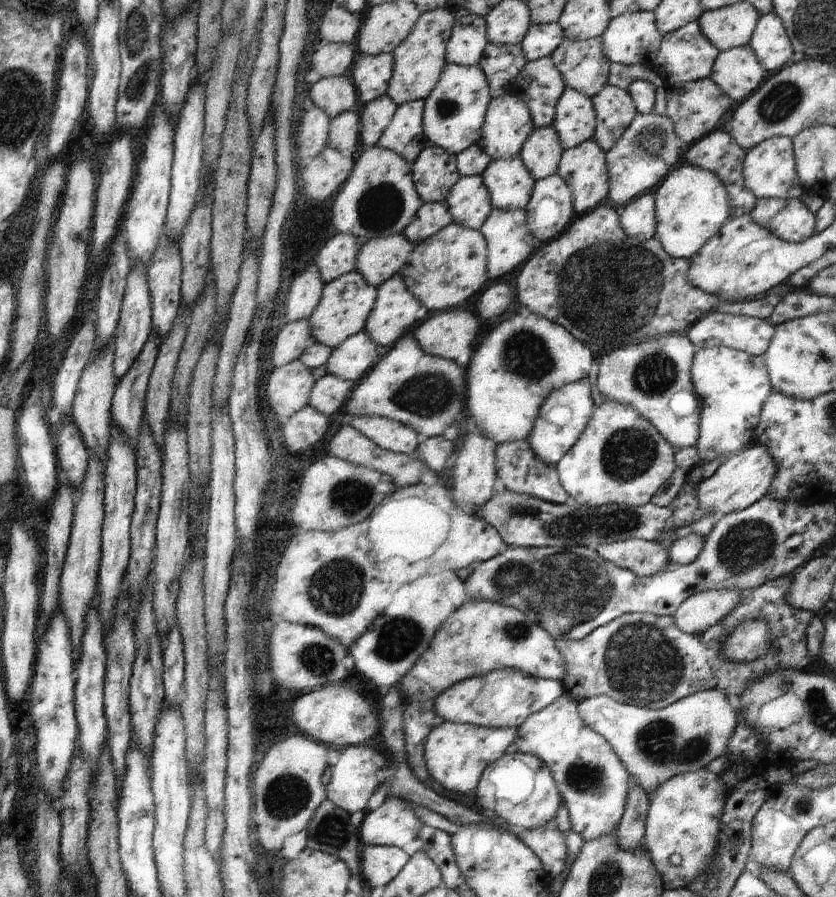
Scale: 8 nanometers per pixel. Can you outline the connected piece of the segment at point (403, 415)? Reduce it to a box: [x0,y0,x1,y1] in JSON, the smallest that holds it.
[346,334,466,437]

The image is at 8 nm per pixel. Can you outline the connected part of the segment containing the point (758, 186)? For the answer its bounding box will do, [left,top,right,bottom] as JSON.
[742,137,806,199]

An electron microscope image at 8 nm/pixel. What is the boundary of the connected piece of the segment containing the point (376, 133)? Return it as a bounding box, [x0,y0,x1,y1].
[359,95,398,145]

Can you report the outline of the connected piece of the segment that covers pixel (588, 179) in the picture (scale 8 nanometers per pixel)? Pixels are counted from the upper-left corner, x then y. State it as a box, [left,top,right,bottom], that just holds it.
[557,138,609,216]

